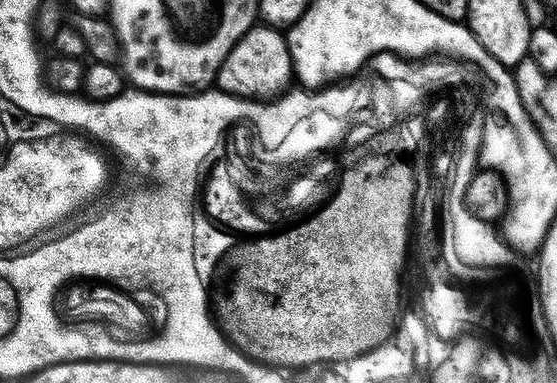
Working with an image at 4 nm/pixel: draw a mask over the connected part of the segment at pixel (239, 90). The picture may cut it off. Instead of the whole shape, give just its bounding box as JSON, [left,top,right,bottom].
[216,25,294,101]

